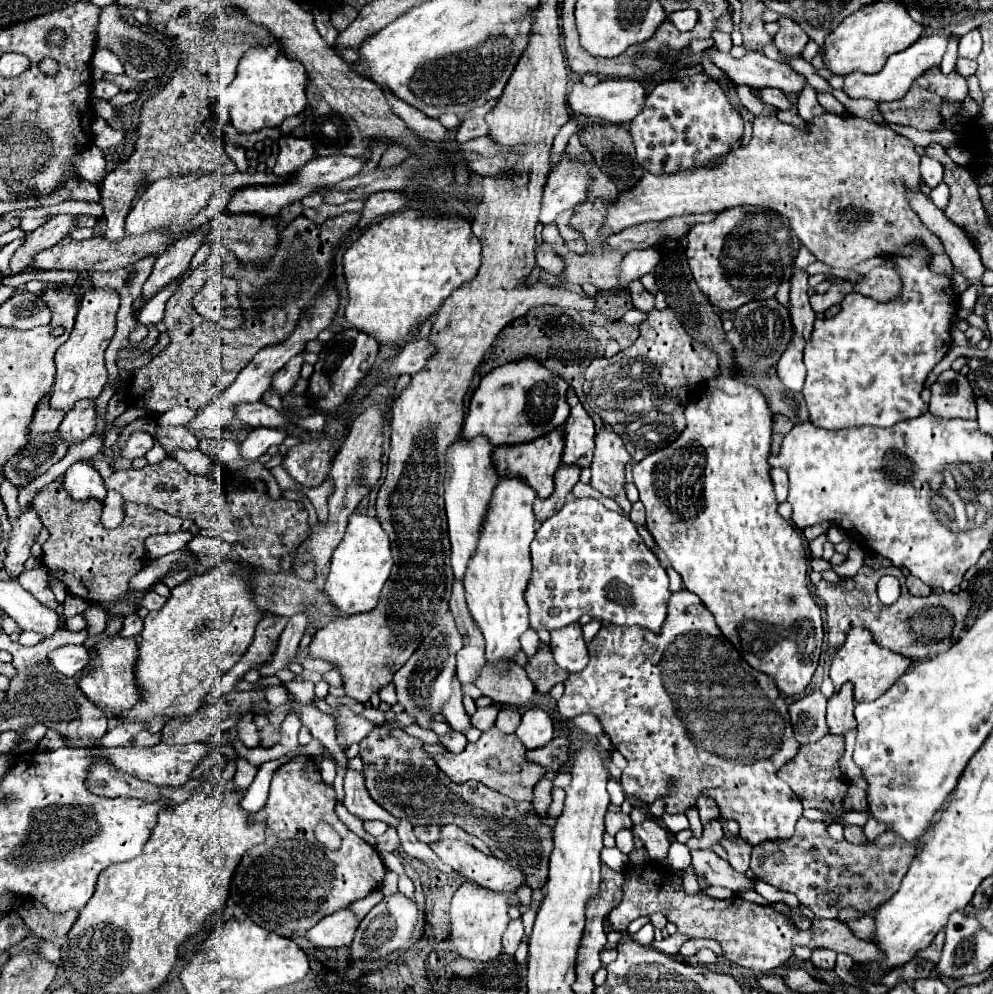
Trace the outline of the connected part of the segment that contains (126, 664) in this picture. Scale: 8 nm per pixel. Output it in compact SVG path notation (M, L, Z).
M102 636L98 640L98 658L94 662L94 668L90 674L86 674L78 684L80 690L94 702L96 706L102 706L106 714L112 714L114 720L122 720L122 712L134 708L140 700L140 690L136 684L136 656L138 656L138 644L134 640L124 640L120 636Z

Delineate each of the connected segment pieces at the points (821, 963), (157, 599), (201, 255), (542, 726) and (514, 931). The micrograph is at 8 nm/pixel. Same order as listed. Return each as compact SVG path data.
M814 950L812 956L810 956L810 962L812 962L816 968L832 970L834 964L836 964L836 952L834 952L834 950Z
M148 590L148 592L142 596L142 602L140 602L140 606L148 608L148 610L160 610L160 608L164 606L164 602L166 602L166 598L158 596L154 590Z
M204 243L194 254L189 270L192 272L194 271L200 264L204 263L206 261L206 258L209 256L211 244L210 243Z
M532 708L524 712L522 722L516 730L516 736L520 738L526 750L534 750L554 738L554 724L544 710Z
M512 920L508 930L506 930L506 934L504 934L504 938L502 938L504 952L514 956L514 952L518 950L522 938L524 938L524 924L522 924L522 920Z

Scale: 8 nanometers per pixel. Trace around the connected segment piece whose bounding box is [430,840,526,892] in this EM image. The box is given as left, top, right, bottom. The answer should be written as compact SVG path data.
M438 840L438 842L432 842L430 846L460 876L488 890L514 892L526 884L526 876L522 874L522 870L494 856L486 856L466 842Z

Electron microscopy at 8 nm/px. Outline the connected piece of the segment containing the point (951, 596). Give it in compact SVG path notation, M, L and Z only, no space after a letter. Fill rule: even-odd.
M862 566L854 578L846 578L840 582L820 580L816 586L816 594L826 602L826 626L828 626L828 644L830 648L840 648L846 640L846 634L856 628L868 628L878 646L898 652L910 660L924 660L946 652L962 634L964 618L972 606L970 594L966 590L960 592L942 592L930 594L928 598L916 598L906 590L906 578L900 568L890 566L888 570L872 570L870 566ZM884 574L892 574L902 582L900 600L892 606L884 606L878 600L876 584ZM894 616L896 622L890 622Z

